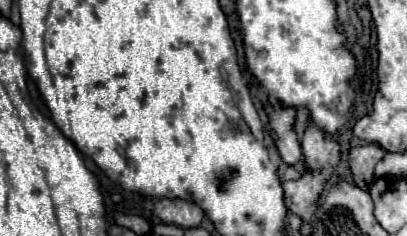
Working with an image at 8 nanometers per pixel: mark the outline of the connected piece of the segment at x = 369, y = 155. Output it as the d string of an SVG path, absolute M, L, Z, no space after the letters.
M367 144L367 146L359 146L353 148L349 152L349 164L351 164L351 176L353 182L361 188L361 190L369 190L369 186L373 184L373 168L375 164L383 158L385 150L377 144Z

